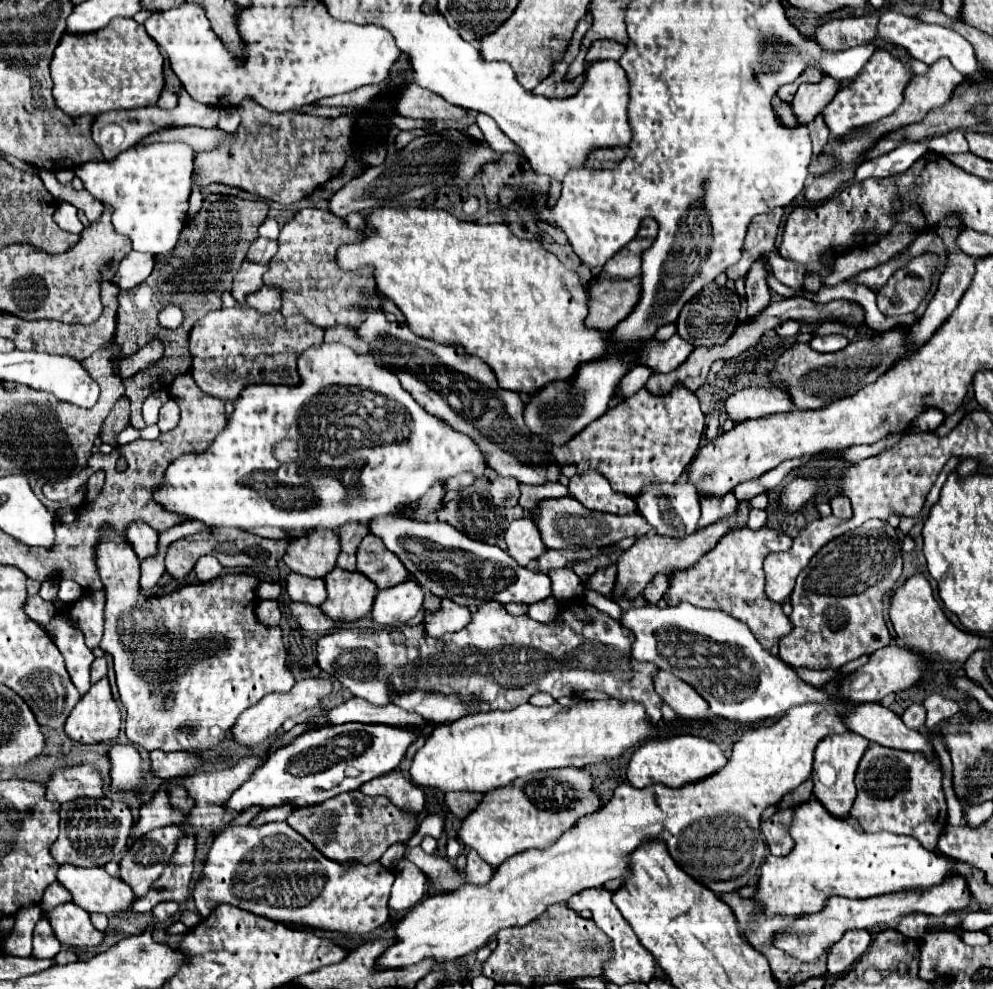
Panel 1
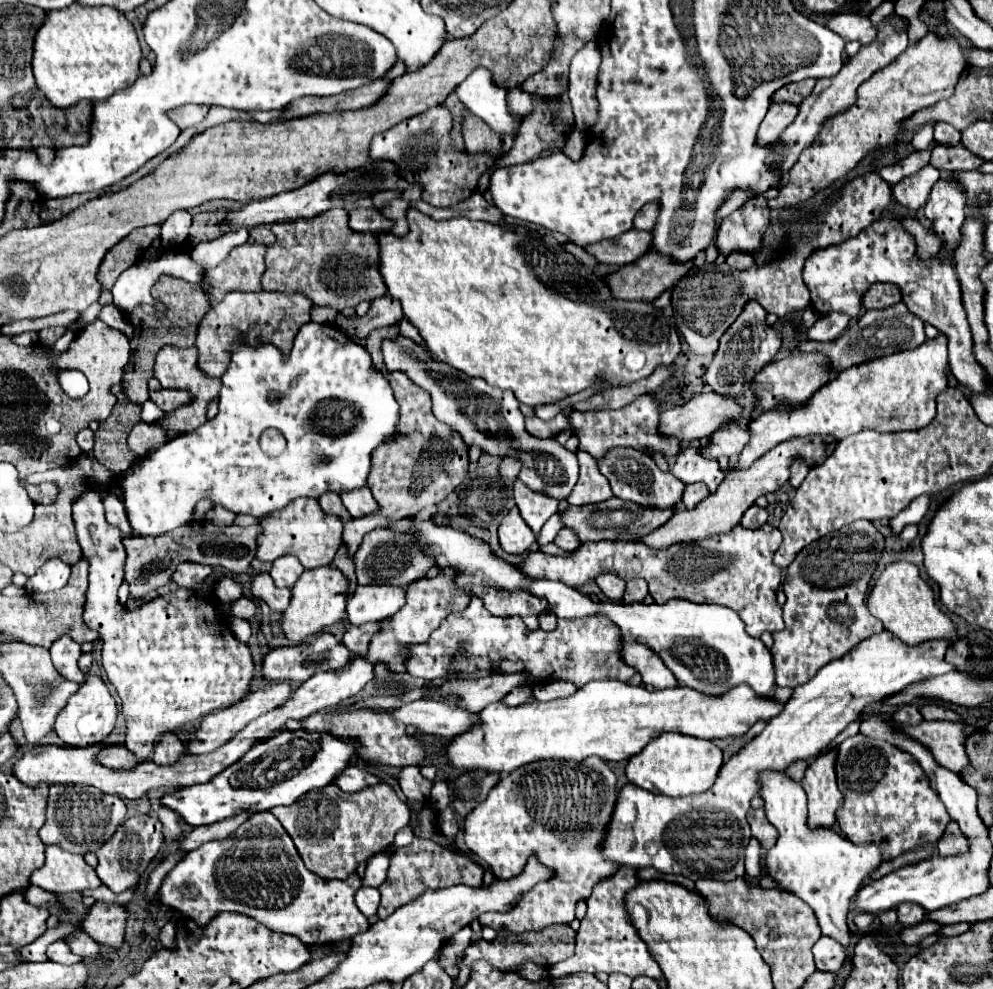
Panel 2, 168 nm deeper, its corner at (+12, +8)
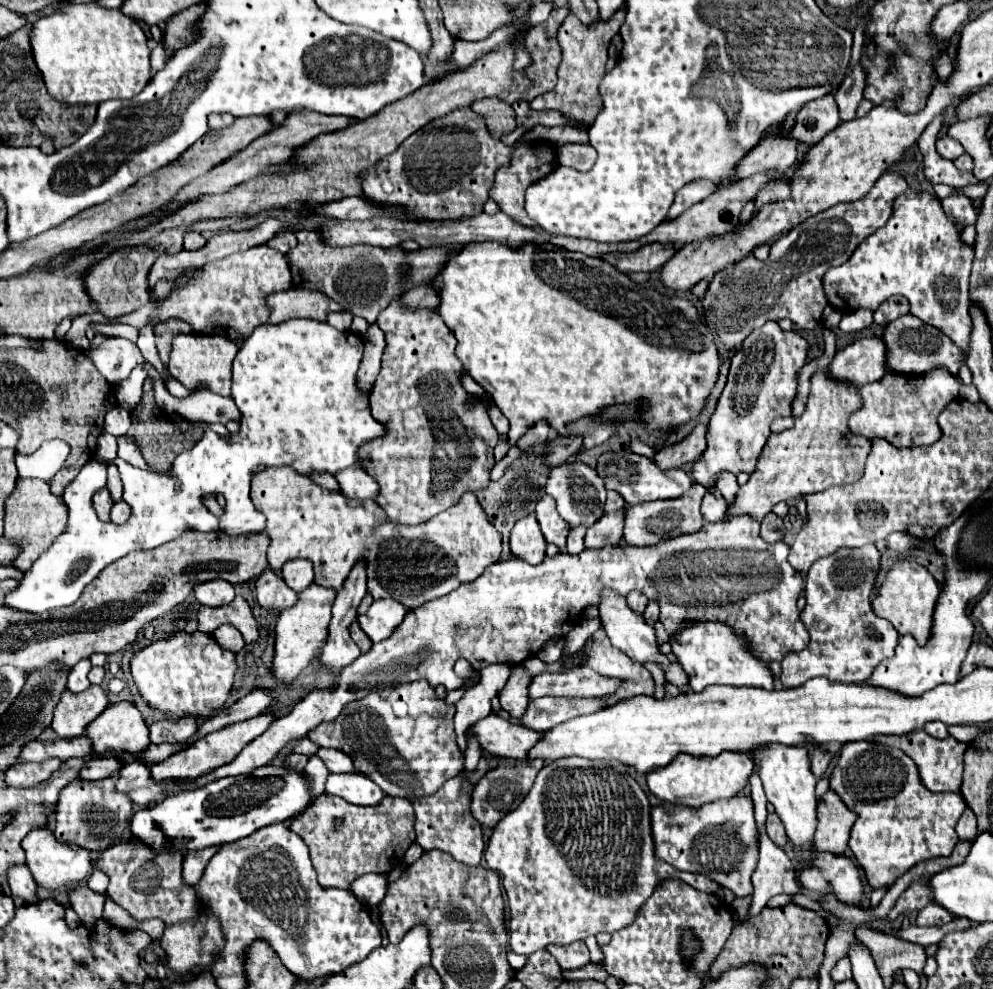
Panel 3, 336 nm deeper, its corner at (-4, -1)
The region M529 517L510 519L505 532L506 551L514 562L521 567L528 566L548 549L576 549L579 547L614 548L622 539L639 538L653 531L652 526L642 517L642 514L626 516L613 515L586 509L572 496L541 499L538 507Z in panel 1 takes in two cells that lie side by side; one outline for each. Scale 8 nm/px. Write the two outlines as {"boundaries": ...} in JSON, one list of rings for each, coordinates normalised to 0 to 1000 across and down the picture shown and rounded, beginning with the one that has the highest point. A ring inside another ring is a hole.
{"boundaries":[[[[576,502],[564,504],[545,505],[542,513],[534,519],[540,534],[544,539],[546,548],[552,555],[580,555],[583,553],[618,554],[626,545],[635,543],[644,544],[658,537],[657,532],[647,523],[647,520],[630,522],[617,521],[590,515]]],[[[535,523],[514,525],[509,538],[510,557],[525,573],[552,557]]]]}

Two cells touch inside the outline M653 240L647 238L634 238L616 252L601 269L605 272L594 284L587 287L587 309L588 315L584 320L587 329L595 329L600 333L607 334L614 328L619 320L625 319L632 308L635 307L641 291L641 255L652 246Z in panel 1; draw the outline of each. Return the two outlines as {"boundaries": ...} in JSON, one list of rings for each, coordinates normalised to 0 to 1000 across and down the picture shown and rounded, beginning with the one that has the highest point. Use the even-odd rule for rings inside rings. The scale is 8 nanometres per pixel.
{"boundaries":[[[[638,241],[620,255],[605,272],[615,283],[631,283],[646,279],[646,258],[657,249],[658,243]]],[[[606,279],[591,290],[591,333],[611,338],[623,324],[639,310],[646,294],[646,279],[631,283],[615,283]]]]}

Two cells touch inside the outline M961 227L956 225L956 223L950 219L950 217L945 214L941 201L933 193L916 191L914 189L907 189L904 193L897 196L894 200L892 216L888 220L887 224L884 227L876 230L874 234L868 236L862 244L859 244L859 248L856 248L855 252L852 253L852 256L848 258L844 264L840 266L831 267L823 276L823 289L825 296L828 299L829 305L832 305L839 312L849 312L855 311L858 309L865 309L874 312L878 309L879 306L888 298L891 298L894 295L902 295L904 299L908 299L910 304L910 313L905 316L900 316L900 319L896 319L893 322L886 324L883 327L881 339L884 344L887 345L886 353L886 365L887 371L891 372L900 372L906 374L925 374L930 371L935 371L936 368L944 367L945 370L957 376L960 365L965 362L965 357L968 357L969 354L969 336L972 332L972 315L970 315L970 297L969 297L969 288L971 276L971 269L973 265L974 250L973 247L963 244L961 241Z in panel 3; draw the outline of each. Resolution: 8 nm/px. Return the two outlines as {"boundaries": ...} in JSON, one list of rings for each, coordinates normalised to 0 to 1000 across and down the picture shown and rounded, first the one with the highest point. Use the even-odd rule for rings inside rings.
{"boundaries":[[[[913,191],[900,202],[898,218],[890,230],[874,239],[850,267],[837,270],[829,279],[829,292],[838,308],[845,315],[871,312],[880,315],[894,301],[908,298],[914,302],[916,316],[931,328],[941,330],[959,344],[972,361],[976,358],[976,340],[979,336],[976,291],[980,268],[980,250],[968,244],[968,230],[952,216],[948,203],[940,195]]],[[[917,316],[892,328],[889,335],[887,343],[893,349],[893,375],[925,379],[951,371],[960,380],[964,380],[967,369],[972,366],[971,357],[955,340],[941,330],[931,328]]]]}

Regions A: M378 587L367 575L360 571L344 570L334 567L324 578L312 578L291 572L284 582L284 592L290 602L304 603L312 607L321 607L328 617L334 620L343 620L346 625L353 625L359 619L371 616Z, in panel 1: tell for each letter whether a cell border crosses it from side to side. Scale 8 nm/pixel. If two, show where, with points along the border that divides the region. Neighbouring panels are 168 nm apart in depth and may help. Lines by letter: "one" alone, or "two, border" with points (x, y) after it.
A: two, border (324, 578), (327, 596), (322, 606)

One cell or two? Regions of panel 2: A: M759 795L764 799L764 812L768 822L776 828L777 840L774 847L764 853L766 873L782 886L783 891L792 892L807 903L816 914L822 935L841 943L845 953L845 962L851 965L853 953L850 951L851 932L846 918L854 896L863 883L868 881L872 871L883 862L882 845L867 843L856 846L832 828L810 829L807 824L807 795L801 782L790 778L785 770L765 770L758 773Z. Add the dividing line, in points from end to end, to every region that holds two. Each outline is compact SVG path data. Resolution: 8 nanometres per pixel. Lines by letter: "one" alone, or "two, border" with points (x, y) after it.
A: one

